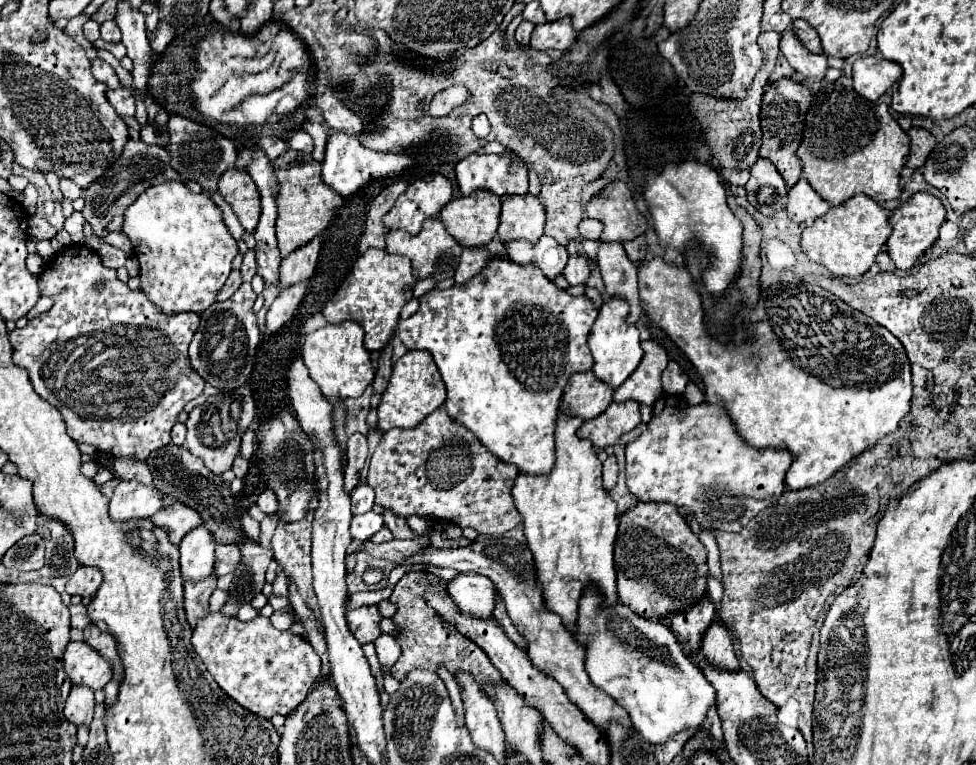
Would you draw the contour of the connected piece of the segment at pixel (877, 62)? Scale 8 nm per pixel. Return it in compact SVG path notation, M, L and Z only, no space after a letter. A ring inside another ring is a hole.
M877 55L861 57L853 63L853 87L871 101L877 101L901 77L903 69L895 61L879 59Z

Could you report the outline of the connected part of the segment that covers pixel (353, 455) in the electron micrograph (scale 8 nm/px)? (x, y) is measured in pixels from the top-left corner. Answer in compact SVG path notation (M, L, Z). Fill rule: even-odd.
M355 433L347 441L347 467L345 467L345 489L353 491L353 487L359 483L359 473L367 461L369 447L367 439L361 433Z

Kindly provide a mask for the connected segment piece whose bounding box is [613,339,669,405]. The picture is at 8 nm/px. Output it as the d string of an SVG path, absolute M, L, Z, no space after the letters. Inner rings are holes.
M653 339L641 341L641 347L645 351L645 357L635 369L635 373L631 373L631 377L619 389L615 389L613 393L615 403L635 399L639 403L653 405L661 395L661 373L667 367L669 357L665 349Z

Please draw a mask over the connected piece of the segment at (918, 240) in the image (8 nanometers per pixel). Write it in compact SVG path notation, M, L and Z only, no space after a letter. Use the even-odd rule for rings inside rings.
M915 193L907 203L903 203L901 207L897 207L891 213L891 225L893 225L893 233L887 241L887 253L893 259L893 263L903 269L909 271L915 261L933 245L933 241L939 235L939 227L945 223L945 207L943 203L931 195L931 193Z

